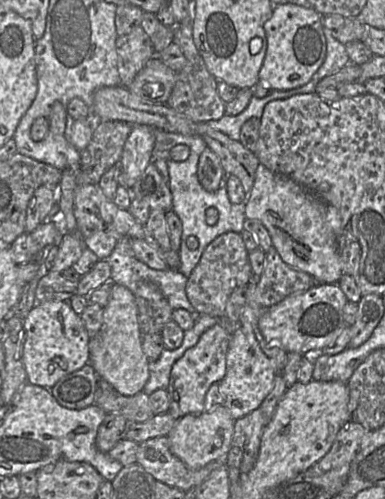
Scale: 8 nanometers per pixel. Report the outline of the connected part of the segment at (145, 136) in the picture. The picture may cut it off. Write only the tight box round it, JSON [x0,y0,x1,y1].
[120,125,155,186]

